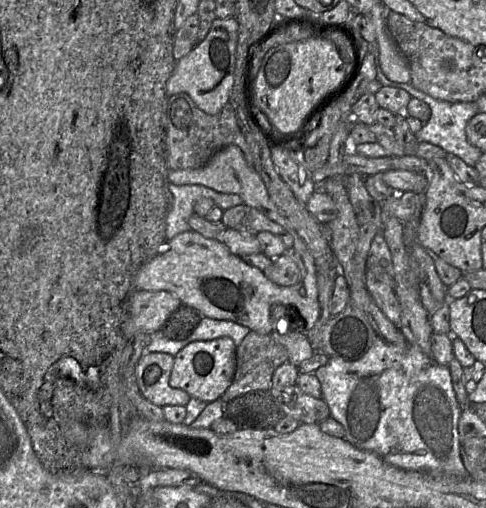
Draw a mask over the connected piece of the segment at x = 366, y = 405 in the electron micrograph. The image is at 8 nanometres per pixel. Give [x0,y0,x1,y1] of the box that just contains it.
[314,336,468,477]

